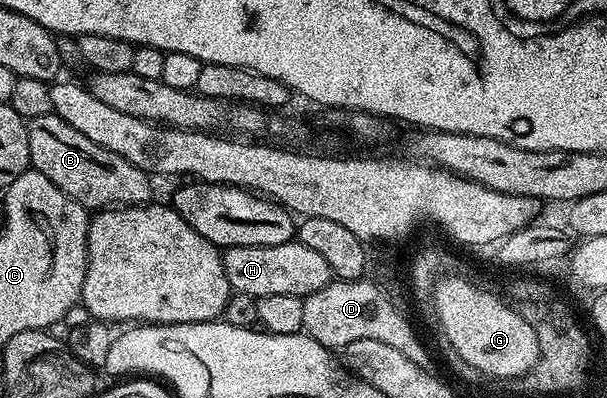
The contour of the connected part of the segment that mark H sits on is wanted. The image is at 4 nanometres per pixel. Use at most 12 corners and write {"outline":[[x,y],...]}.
{"outline":[[298,241],[222,252],[234,294],[300,297],[332,282]]}

